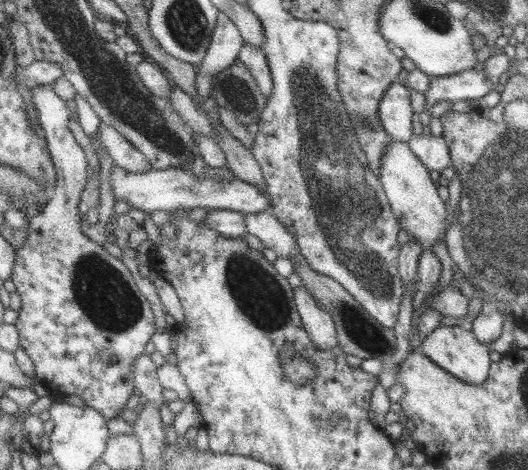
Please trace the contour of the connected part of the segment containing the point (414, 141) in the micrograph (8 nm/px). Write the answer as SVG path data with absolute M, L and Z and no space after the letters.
M412 135L406 142L409 150L428 171L442 171L450 165L449 149L442 137Z

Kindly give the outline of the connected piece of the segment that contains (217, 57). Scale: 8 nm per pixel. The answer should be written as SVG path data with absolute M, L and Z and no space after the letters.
M218 12L205 56L197 66L198 72L195 77L197 93L192 98L194 103L207 98L211 90L211 78L234 63L241 45L241 35L235 24L223 12Z

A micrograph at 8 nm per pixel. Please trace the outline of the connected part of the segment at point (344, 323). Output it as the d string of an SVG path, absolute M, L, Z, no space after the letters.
M295 257L292 262L292 268L292 272L295 272L301 278L300 286L303 286L311 294L311 298L315 300L321 310L330 314L336 333L336 346L345 356L352 355L361 360L366 360L367 358L381 360L391 355L395 346L392 329L385 329L378 325L378 322L374 321L354 301L354 298L345 292L345 289L340 284L311 270L305 259Z

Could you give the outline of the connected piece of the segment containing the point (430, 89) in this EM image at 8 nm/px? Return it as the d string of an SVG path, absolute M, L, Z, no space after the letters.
M463 70L445 77L430 77L424 94L424 110L430 112L433 104L440 100L451 103L457 100L476 100L492 89L491 81L483 71Z

